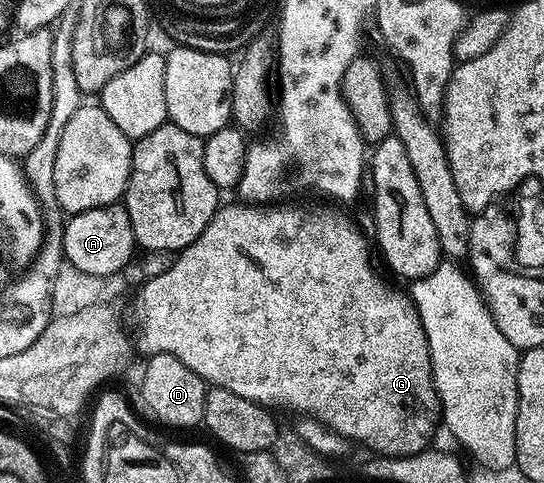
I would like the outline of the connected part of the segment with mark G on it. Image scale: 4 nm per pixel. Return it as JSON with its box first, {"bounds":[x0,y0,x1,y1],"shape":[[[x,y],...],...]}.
{"bounds":[141,203,441,457],"shape":[[[238,203],[239,205],[220,204],[217,212],[213,215],[213,219],[209,219],[209,223],[205,227],[205,231],[201,231],[201,235],[197,239],[193,239],[193,243],[189,243],[189,247],[178,250],[173,267],[169,267],[169,271],[164,271],[161,275],[157,275],[157,279],[149,279],[141,286],[143,293],[143,349],[144,354],[168,353],[177,359],[181,359],[181,363],[185,363],[185,367],[189,367],[189,371],[197,371],[197,375],[202,381],[206,381],[208,386],[224,389],[225,391],[233,391],[233,395],[241,395],[241,399],[249,399],[253,403],[264,406],[272,411],[280,411],[279,409],[288,409],[291,413],[304,413],[304,418],[319,421],[325,428],[338,433],[340,437],[348,442],[360,441],[363,445],[368,445],[375,455],[385,457],[411,457],[414,453],[424,452],[432,444],[431,436],[435,433],[435,428],[441,425],[441,406],[439,403],[439,393],[435,390],[435,383],[431,375],[431,352],[429,351],[429,343],[425,335],[425,327],[421,323],[419,313],[415,310],[410,296],[406,292],[403,293],[399,289],[394,289],[377,270],[371,266],[371,249],[367,246],[367,241],[363,238],[363,233],[346,217],[343,213],[338,213],[335,209],[326,209],[323,205],[315,205],[312,209],[294,209],[293,206],[287,205],[291,203]]]}

